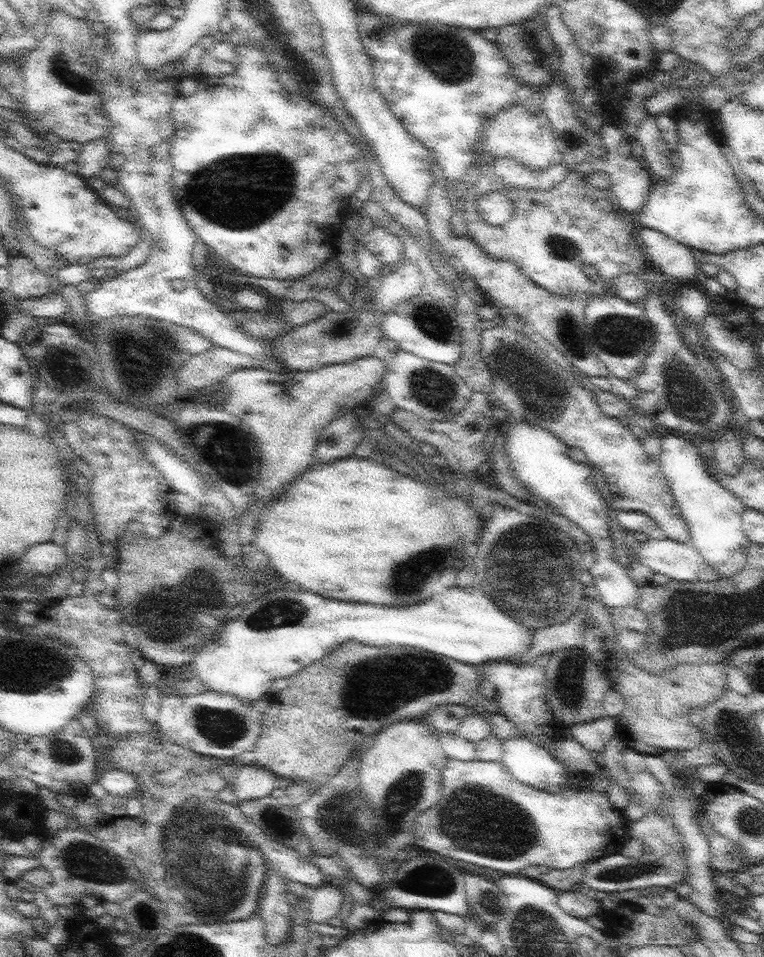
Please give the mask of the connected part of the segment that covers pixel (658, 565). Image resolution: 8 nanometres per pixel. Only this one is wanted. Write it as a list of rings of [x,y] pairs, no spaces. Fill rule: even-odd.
[[[668,537],[642,541],[633,558],[654,573],[664,574],[670,579],[713,582],[721,578],[696,551],[694,544],[684,544]]]

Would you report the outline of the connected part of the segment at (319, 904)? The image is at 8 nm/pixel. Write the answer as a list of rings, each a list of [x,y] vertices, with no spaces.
[[[328,880],[311,891],[309,899],[305,900],[305,906],[309,912],[309,920],[312,923],[328,924],[339,914],[344,902],[344,890],[339,885]]]

